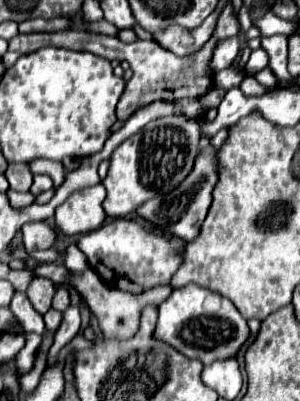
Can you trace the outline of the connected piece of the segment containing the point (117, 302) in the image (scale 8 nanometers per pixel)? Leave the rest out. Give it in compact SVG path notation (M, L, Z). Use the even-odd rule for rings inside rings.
M55 260L49 263L43 263L34 270L34 273L38 276L44 276L50 278L54 283L70 284L74 287L74 290L88 302L92 314L98 318L98 324L100 324L100 330L106 338L130 338L136 334L138 330L138 310L146 304L162 304L170 292L172 292L172 286L156 286L152 290L148 290L146 294L140 294L140 296L134 296L134 294L126 294L126 292L120 292L120 290L114 290L114 288L108 288L93 269L88 268L82 273L77 273L68 270L60 260Z

